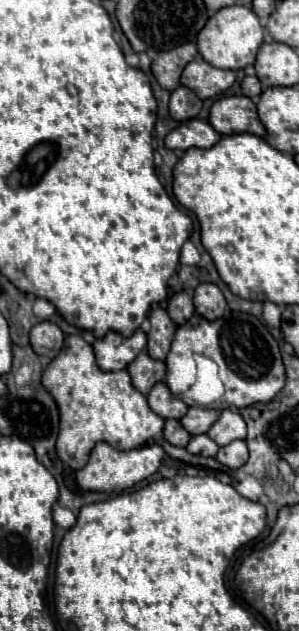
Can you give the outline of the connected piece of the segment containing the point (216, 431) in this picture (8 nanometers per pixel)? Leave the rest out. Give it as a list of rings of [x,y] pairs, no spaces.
[[[223,410],[219,420],[211,426],[211,430],[207,432],[209,438],[213,438],[219,446],[229,444],[231,440],[237,438],[245,438],[247,436],[247,424],[241,418],[241,414],[237,410]]]

